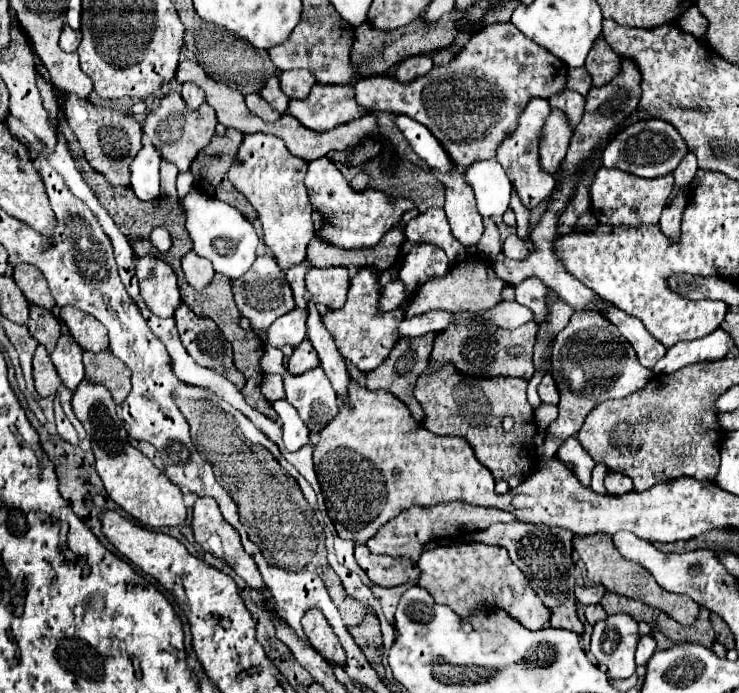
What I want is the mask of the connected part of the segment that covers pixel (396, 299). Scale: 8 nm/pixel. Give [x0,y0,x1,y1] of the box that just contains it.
[381,278,405,310]

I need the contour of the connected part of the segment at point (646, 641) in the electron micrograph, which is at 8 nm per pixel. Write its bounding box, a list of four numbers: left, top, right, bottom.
[635,636,655,665]

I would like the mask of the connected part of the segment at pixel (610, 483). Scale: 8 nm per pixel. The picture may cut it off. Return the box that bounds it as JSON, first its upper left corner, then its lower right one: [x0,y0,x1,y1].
[605,472,633,494]

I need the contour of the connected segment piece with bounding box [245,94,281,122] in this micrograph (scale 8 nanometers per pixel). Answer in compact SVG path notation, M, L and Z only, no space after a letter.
M249 94L249 96L245 96L245 102L247 102L247 108L249 108L255 116L259 116L261 120L265 120L265 122L275 122L275 120L281 118L281 114L279 114L277 110L273 110L259 94Z

